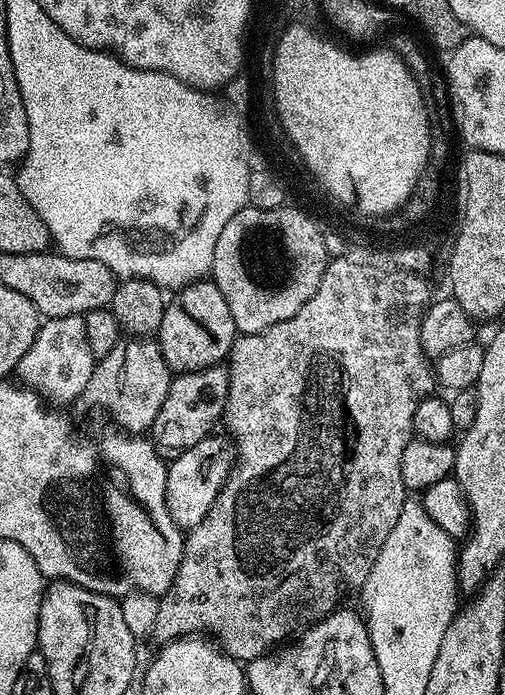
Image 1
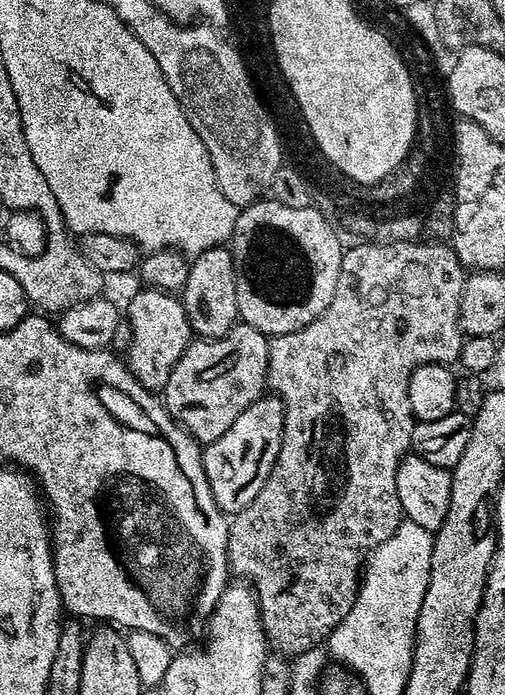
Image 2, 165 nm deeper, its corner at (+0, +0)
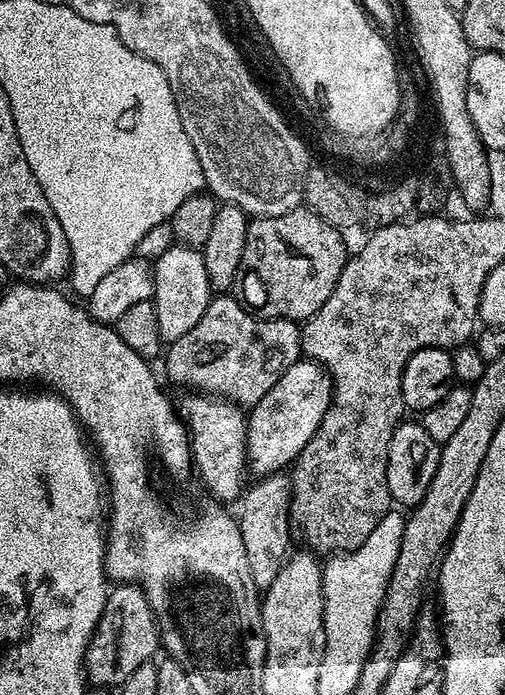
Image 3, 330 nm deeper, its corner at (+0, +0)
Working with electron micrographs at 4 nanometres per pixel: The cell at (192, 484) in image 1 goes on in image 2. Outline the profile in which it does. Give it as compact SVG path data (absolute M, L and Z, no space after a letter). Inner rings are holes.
M265 394L254 401L249 408L238 414L238 419L230 425L230 430L214 442L203 445L204 469L214 494L214 502L226 514L235 514L246 510L258 490L270 478L276 466L278 450L282 446L284 429L284 404L275 395Z

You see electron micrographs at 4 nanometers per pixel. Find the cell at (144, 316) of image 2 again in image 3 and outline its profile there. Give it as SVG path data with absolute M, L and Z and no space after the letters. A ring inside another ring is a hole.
M173 243L166 254L154 262L152 271L152 299L154 310L158 310L158 330L166 342L182 338L198 326L206 306L211 302L214 289L207 277L206 262L201 249L189 248L187 244Z

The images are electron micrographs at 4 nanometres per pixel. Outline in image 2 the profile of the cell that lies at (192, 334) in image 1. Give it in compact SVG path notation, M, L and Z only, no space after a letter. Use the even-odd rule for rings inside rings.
M221 246L211 248L193 257L187 272L187 280L180 291L193 333L203 339L224 337L235 327L239 319L237 310L236 267L231 249Z

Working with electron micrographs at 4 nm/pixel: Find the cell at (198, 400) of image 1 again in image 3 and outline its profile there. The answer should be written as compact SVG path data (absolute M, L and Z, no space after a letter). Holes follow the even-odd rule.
M232 294L213 295L198 326L167 345L168 376L176 384L185 384L188 390L231 400L240 406L251 406L257 404L271 390L274 382L282 378L289 366L301 359L301 325L295 320L257 318L237 297L236 300Z

